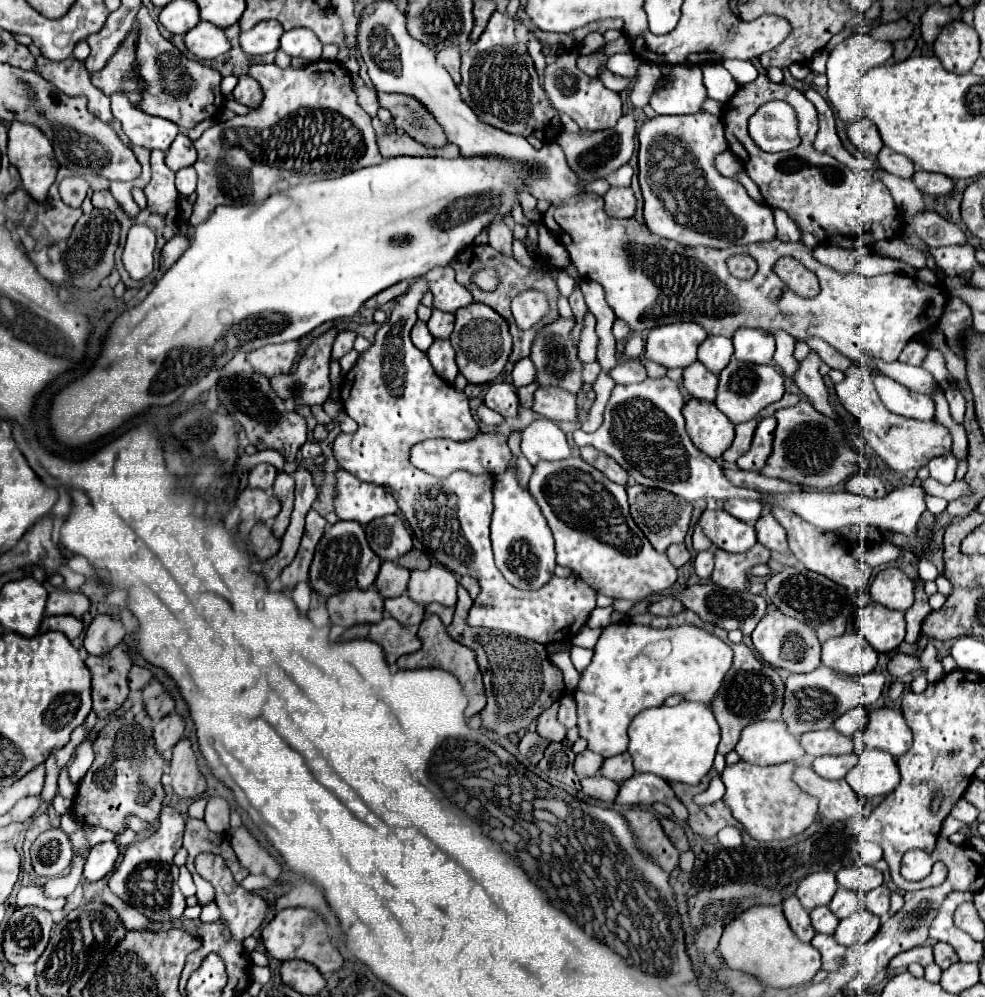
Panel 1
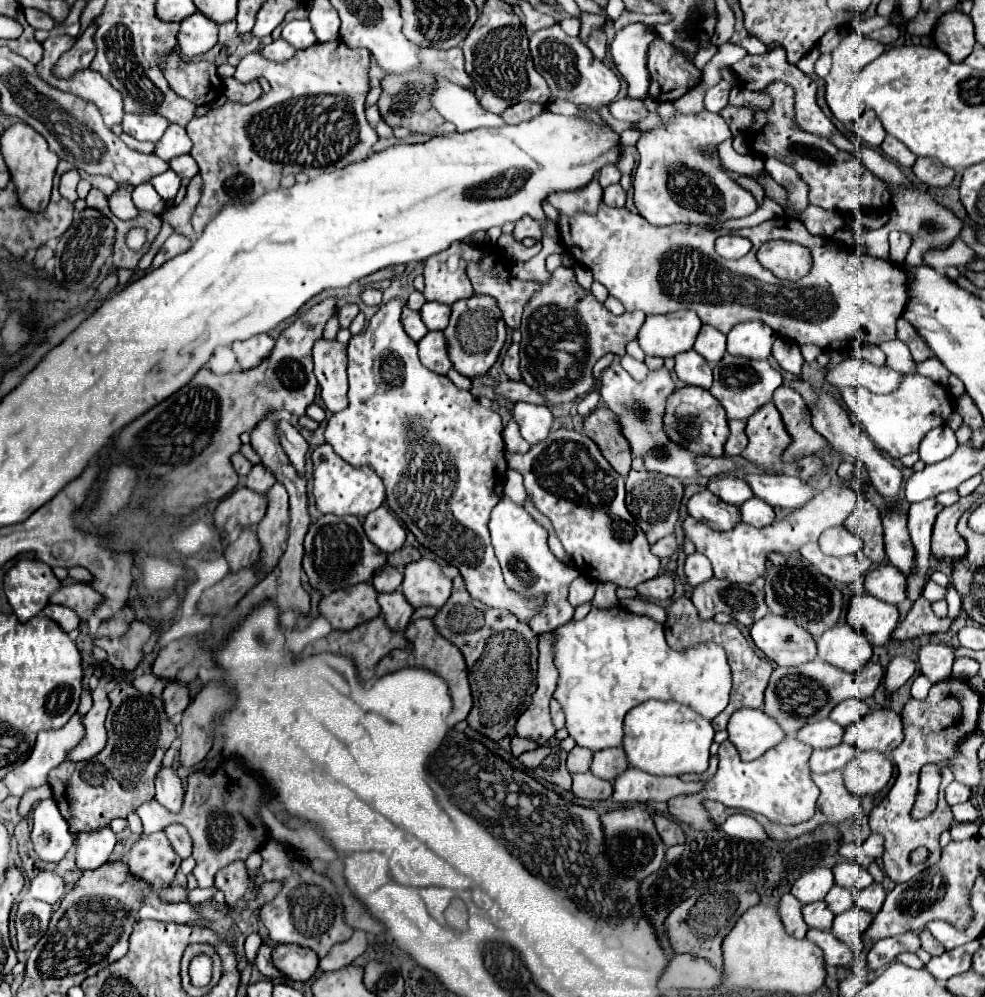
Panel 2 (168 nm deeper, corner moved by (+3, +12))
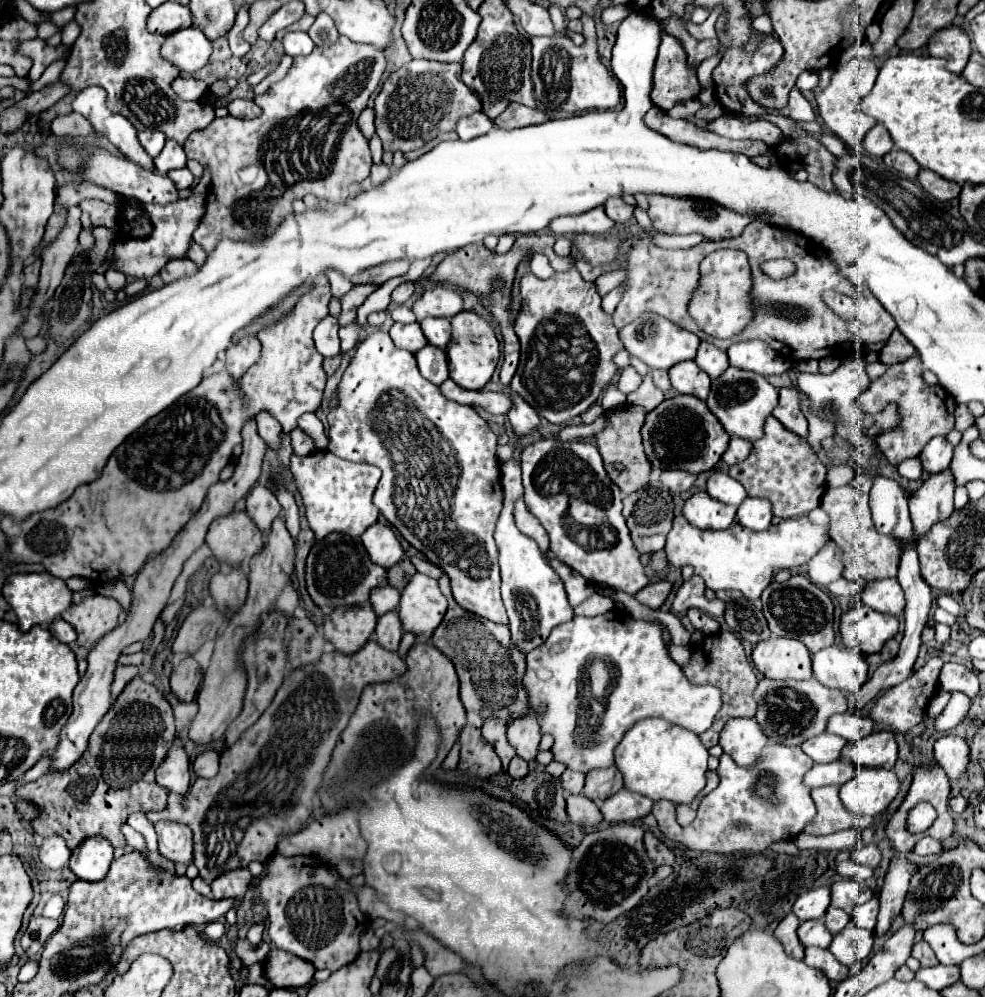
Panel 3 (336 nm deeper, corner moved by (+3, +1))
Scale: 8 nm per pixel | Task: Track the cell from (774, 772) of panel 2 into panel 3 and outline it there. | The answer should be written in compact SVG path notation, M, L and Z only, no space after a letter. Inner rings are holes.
M768 745L764 755L752 767L738 767L730 755L720 757L718 775L720 785L708 793L698 807L696 819L688 827L676 823L676 807L672 801L658 801L654 817L662 833L700 852L734 853L734 851L762 851L780 839L794 839L816 815L810 787L804 785L804 775L812 767L812 759L800 747Z

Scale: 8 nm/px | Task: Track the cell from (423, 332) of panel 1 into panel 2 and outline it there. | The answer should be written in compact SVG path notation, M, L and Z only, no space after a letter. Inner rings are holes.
M404 308L400 320L402 320L402 328L406 330L408 336L412 336L414 342L418 342L422 336L426 336L428 328L424 326L424 322L422 322L422 318L420 318L418 312L414 312L410 308Z

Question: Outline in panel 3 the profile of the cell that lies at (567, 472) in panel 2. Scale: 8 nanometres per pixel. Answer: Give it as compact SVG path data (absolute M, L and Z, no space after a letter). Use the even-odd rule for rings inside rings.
M556 437L540 439L524 447L520 455L520 467L524 483L524 503L528 511L546 529L550 537L550 549L556 553L556 557L562 563L578 571L594 585L604 585L614 591L624 591L630 595L636 595L640 589L644 589L650 583L646 569L640 561L640 553L636 551L626 521L622 517L622 499L626 495L606 475L602 457L592 443L582 439L578 441L560 441Z

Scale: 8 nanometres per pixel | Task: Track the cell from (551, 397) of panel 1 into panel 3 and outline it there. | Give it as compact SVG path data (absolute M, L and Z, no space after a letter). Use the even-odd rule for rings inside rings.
M448 379L446 383L440 385L442 387L442 395L460 403L460 405L480 405L484 411L494 413L494 415L506 415L512 409L512 399L504 393L496 393L496 391L466 391L462 387L458 387L452 379Z

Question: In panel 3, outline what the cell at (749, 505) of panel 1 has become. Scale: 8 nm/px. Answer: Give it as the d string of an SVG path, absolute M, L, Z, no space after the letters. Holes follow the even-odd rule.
M716 471L710 479L708 479L708 495L720 503L726 503L726 505L734 505L738 507L746 497L746 489L736 481L732 479L730 475L726 473L720 473Z

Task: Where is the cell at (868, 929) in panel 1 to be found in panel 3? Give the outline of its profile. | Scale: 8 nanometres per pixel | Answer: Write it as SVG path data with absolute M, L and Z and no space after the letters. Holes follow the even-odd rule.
M850 921L838 935L834 935L828 949L832 951L832 955L836 955L836 959L840 959L840 963L850 967L856 961L864 961L872 953L872 945L874 933L860 929Z

